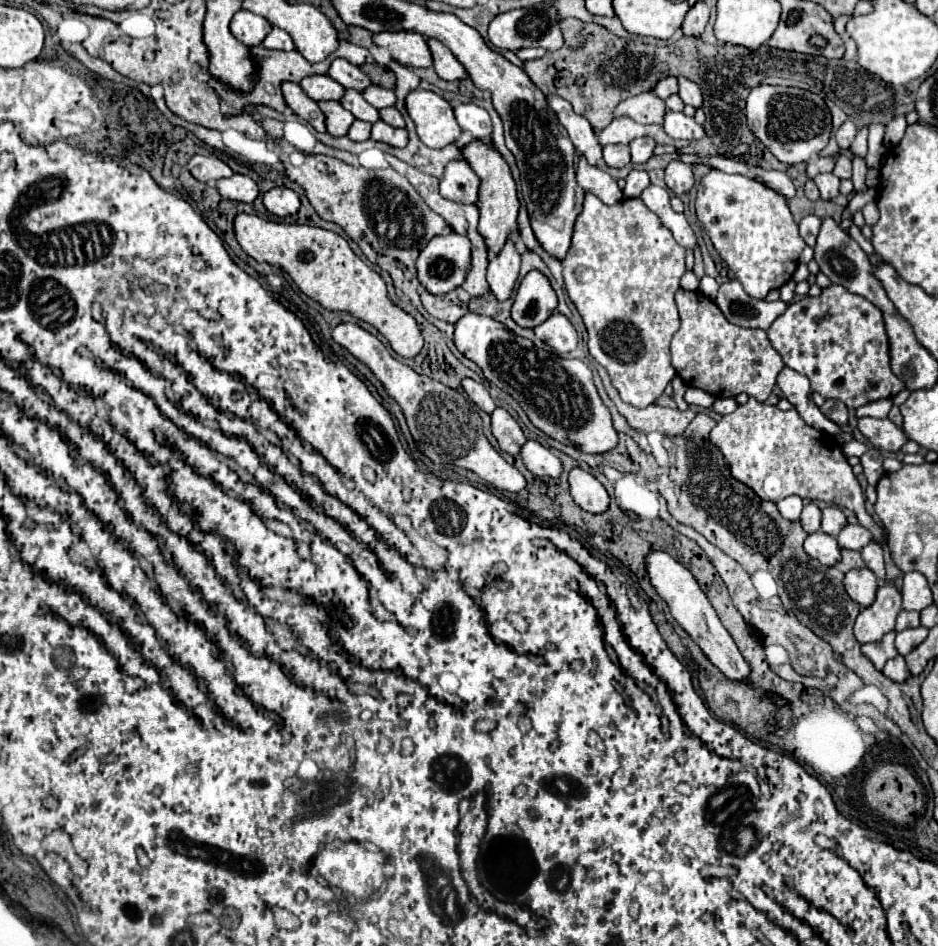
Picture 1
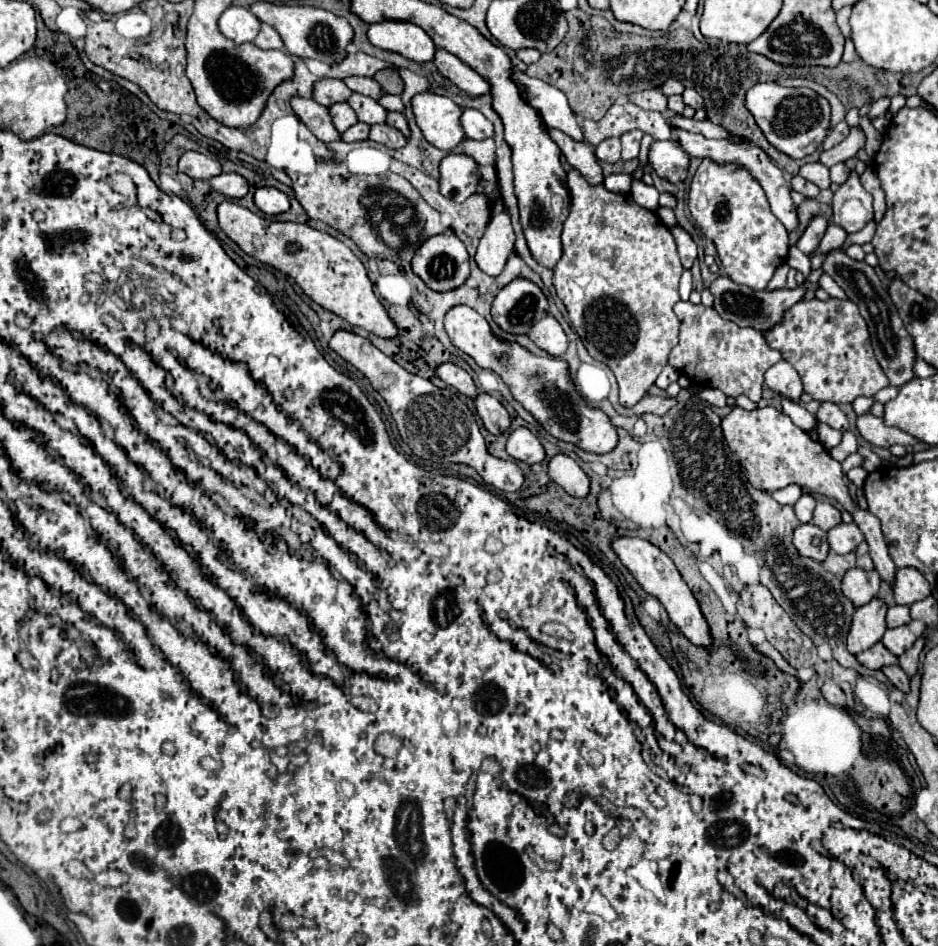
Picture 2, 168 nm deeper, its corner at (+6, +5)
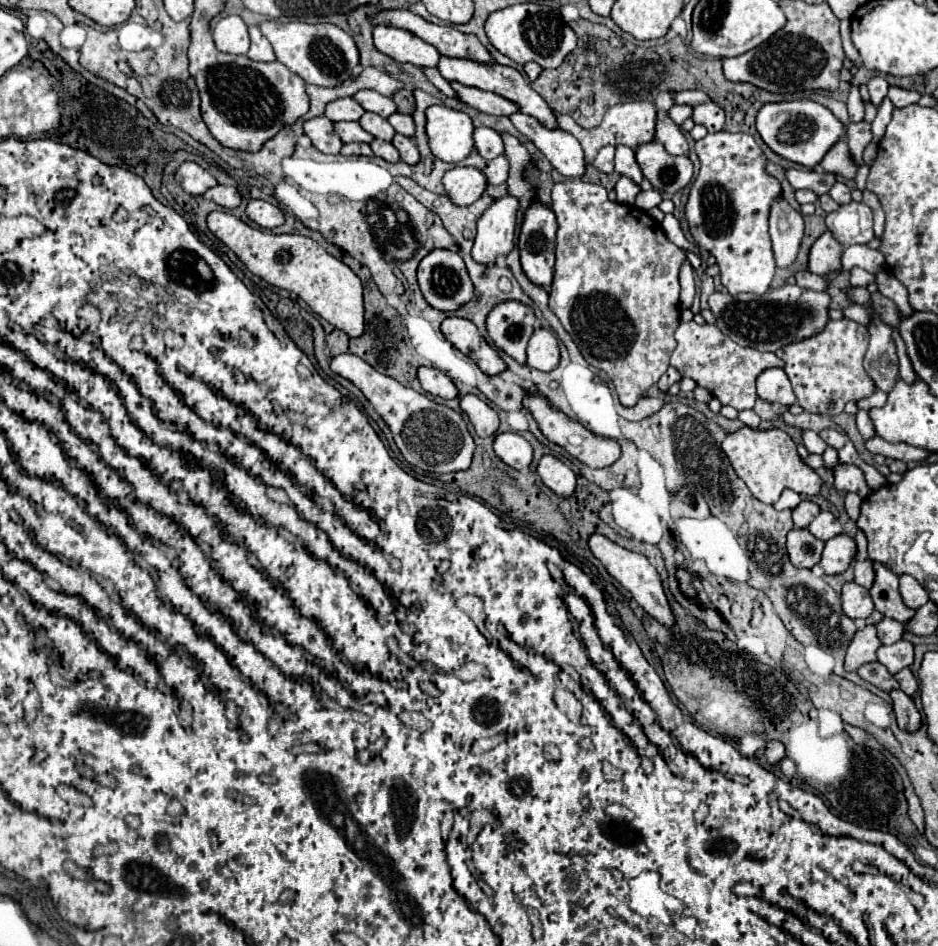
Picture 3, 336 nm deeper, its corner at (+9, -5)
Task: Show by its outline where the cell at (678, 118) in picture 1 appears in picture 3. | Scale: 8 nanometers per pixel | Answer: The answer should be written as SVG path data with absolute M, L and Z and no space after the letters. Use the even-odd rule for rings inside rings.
M719 131L719 133L709 133L707 137L703 137L701 141L695 143L695 151L699 155L700 169L691 191L689 191L689 201L685 205L685 217L687 217L687 223L689 223L689 231L693 235L693 239L697 241L699 247L705 247L715 259L717 259L717 265L721 269L721 283L725 285L725 289L731 293L731 295L739 295L739 293L753 293L753 295L763 295L769 285L771 285L771 279L773 279L773 273L775 273L775 263L773 263L773 255L771 255L771 239L769 239L769 233L767 233L767 219L769 219L769 211L771 211L771 203L781 199L781 185L775 177L771 177L765 167L767 167L767 157L765 153L761 151L761 147L757 145L757 141L751 137L751 135L745 135L745 133L729 133L729 131Z

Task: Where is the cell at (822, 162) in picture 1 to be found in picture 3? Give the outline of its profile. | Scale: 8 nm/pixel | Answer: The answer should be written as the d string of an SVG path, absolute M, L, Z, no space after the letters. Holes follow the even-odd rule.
M859 121L859 123L849 123L847 125L847 143L849 143L849 149L851 149L851 155L853 159L861 165L861 155L863 155L863 149L871 143L873 135L871 135L871 123L867 121Z

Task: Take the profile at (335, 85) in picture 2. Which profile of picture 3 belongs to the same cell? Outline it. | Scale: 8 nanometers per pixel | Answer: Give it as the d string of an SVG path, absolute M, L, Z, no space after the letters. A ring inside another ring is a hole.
M337 99L325 109L325 117L331 121L359 121L365 109L355 99Z

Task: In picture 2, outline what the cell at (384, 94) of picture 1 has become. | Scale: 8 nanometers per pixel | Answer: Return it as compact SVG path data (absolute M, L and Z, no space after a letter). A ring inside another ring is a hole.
M382 93L382 97L378 99L378 103L380 103L386 111L404 111L404 105L402 105L402 101L400 101L400 95Z

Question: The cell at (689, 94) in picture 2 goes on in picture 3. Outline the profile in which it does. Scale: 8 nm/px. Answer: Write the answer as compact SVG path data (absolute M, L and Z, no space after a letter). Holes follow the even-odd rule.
M703 103L701 107L693 107L693 117L691 119L695 123L705 125L709 129L709 133L723 131L723 127L725 127L725 113L715 103Z

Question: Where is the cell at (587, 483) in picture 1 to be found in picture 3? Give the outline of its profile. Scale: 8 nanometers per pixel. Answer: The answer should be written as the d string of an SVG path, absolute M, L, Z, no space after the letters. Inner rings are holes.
M543 455L537 463L541 481L557 495L569 497L575 491L575 473L553 455Z

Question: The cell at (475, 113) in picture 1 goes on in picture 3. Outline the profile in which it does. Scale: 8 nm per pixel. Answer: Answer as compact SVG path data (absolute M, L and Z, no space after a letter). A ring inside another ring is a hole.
M477 127L475 129L475 149L481 157L485 159L495 159L499 155L503 155L505 147L503 147L503 139L501 135L495 131L495 129L489 129L489 127Z

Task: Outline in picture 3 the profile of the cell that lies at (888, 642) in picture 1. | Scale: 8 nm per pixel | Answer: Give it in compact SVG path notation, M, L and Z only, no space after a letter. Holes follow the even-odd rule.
M867 663L865 667L861 667L859 671L859 677L865 679L867 683L875 685L877 689L881 691L893 691L893 689L899 689L899 683L895 681L893 675L889 675L889 671L885 671L885 667L881 667L881 663Z

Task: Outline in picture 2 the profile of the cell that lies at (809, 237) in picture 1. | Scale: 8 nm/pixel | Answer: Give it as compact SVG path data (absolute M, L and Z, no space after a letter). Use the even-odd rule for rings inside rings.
M820 215L812 217L810 223L808 223L808 227L804 229L802 237L798 239L796 247L798 247L800 251L804 251L806 255L812 253L812 251L818 247L820 239L822 239L822 235L824 235L824 231L826 231L826 227L828 227L828 221L826 221L824 217L820 217Z

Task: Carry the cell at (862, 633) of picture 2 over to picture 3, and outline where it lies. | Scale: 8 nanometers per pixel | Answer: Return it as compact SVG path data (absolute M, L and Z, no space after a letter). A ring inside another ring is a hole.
M867 625L863 629L859 629L851 641L851 645L847 647L847 655L845 655L845 671L857 671L861 665L865 663L873 663L875 661L875 651L879 649L881 641L877 639L875 627Z

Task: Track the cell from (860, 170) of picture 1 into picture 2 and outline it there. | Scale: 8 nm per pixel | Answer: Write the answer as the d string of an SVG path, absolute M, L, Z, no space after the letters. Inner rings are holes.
M852 169L846 183L834 193L832 223L844 227L848 233L860 231L872 217L872 195L862 187L860 175Z

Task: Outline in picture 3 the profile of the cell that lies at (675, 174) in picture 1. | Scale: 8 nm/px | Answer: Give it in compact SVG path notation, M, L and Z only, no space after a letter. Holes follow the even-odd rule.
M651 141L635 149L635 159L643 171L643 177L649 179L653 189L675 193L683 189L693 177L693 163L687 155L669 155L661 143Z

